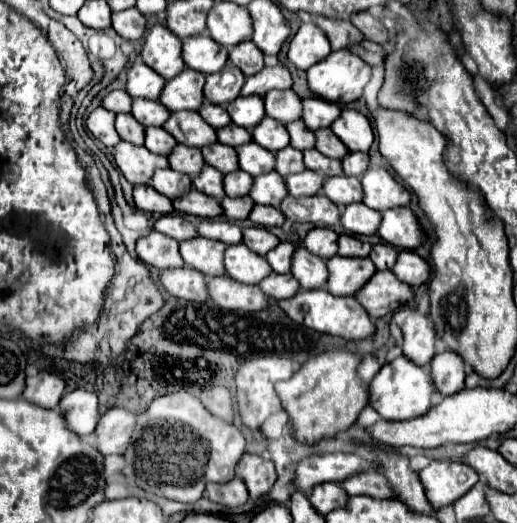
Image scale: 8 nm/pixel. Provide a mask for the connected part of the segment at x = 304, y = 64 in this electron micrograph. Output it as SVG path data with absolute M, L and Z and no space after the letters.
M301 24L299 32L289 44L289 60L299 68L299 70L309 70L313 64L323 60L331 52L329 40L325 32L321 32L319 26L315 24Z

